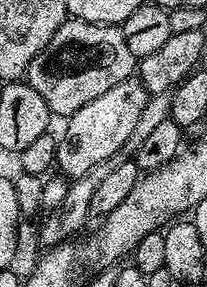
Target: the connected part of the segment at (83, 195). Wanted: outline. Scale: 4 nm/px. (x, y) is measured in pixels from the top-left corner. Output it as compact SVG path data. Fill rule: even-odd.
M154 95L149 98L146 109L142 109L142 117L138 117L138 125L134 125L134 133L130 133L130 141L126 141L126 145L122 145L122 149L118 149L118 153L114 153L114 157L102 161L102 165L94 165L94 169L90 169L90 173L71 180L62 205L58 205L58 209L47 216L48 220L45 221L44 228L40 231L41 248L59 247L61 243L75 240L75 235L90 222L90 201L94 201L94 189L98 189L98 185L102 185L103 179L113 169L118 169L118 165L129 162L135 157L142 146L142 141L146 141L146 136L153 129L158 129L158 125L169 122L171 113L172 101L168 95Z

